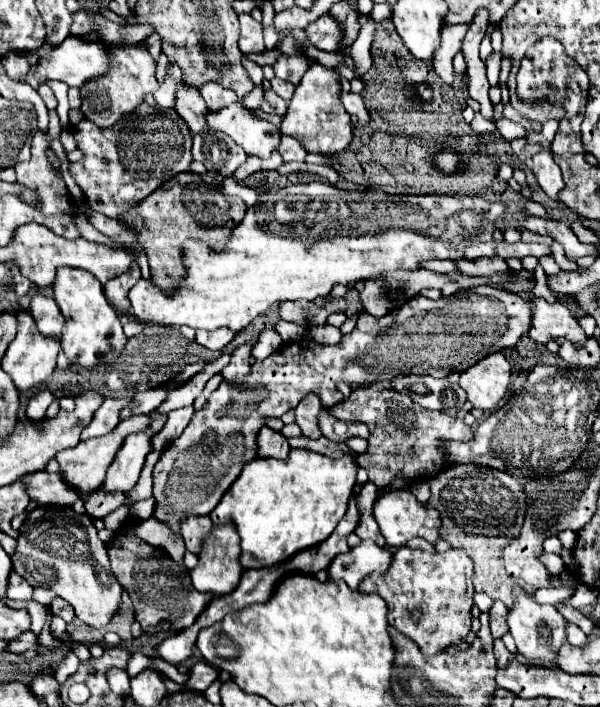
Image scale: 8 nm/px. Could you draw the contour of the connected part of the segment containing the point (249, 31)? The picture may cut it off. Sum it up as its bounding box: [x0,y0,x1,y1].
[239,14,265,54]

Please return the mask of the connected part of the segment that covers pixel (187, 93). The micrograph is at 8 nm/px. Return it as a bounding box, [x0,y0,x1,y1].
[175,86,207,136]

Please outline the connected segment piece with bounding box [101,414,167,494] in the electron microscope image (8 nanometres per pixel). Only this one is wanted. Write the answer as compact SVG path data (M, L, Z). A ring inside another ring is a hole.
M153 414L151 420L153 420L153 424L151 424L149 432L131 434L131 436L125 438L119 454L115 456L111 468L107 470L107 480L101 486L103 492L123 492L123 494L127 494L137 484L145 456L149 454L149 438L163 428L163 424L167 422L167 416Z

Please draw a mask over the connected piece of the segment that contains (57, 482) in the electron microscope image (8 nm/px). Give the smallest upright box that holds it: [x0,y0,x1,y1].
[27,472,79,506]

